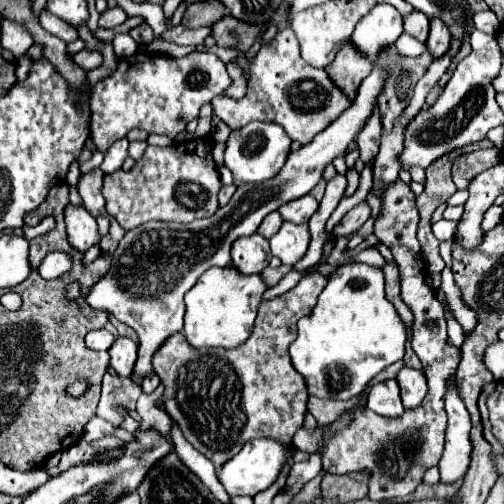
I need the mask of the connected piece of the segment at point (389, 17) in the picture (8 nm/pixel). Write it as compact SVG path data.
M383 3L373 7L371 15L365 15L359 21L355 33L351 35L351 45L359 53L375 61L381 51L393 47L395 39L399 39L401 33L403 33L403 17L395 7Z

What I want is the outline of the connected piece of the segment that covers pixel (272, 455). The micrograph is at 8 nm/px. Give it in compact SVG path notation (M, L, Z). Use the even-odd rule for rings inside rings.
M253 439L249 443L245 443L245 447L231 459L227 461L221 471L219 471L219 481L223 483L223 487L227 489L229 495L251 495L255 497L257 493L265 491L267 487L271 487L281 469L287 465L287 461L291 459L293 455L293 447L291 445L283 445L275 439Z

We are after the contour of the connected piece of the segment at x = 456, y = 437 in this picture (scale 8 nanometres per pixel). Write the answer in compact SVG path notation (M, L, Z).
M455 379L449 381L445 409L449 415L449 423L447 423L447 443L439 461L439 471L441 483L451 485L457 479L465 477L467 467L471 463L471 439L469 439L471 417L457 395Z

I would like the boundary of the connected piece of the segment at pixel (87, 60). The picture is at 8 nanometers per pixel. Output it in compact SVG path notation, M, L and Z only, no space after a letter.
M83 49L83 51L75 53L73 61L75 61L81 69L91 71L91 69L95 69L95 67L99 67L99 65L103 63L103 55L101 55L99 51L89 51L89 49Z

